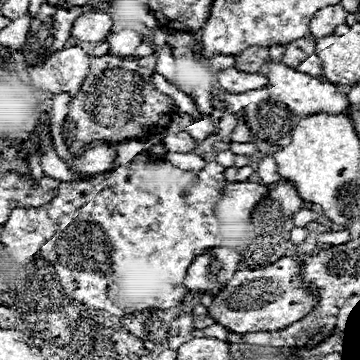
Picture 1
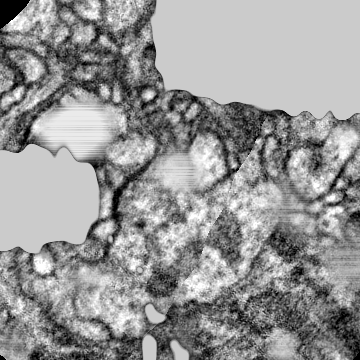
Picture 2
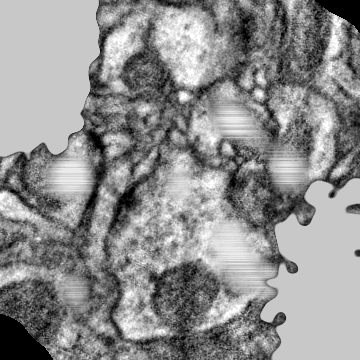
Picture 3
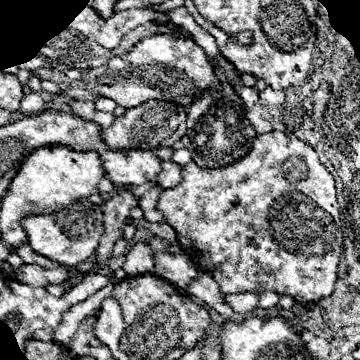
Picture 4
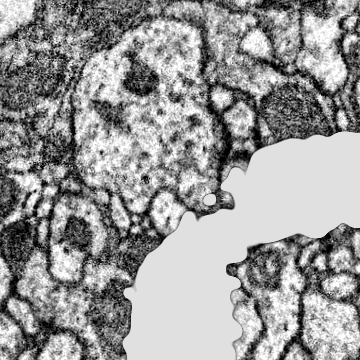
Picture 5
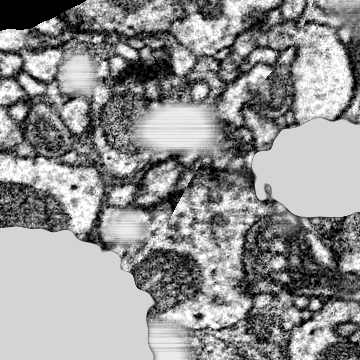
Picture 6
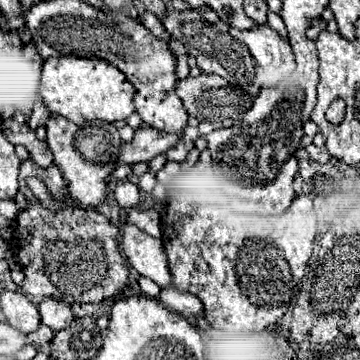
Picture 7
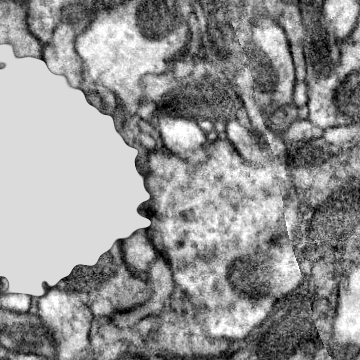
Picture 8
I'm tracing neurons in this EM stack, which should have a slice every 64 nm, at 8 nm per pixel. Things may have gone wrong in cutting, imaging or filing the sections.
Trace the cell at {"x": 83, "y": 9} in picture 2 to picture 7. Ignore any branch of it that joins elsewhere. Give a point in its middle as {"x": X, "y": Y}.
{"x": 83, "y": 89}

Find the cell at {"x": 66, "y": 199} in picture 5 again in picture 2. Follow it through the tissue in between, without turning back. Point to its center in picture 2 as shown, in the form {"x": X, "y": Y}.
{"x": 312, "y": 171}

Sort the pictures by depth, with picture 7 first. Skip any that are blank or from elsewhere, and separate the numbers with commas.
7, 6, 4, 3, 1, 8, 5, 2

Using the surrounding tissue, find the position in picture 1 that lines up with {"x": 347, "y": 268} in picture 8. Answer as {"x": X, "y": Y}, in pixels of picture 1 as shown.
{"x": 35, "y": 344}

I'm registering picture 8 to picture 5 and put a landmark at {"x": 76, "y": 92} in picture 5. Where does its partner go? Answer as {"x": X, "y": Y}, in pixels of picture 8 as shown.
{"x": 291, "y": 215}

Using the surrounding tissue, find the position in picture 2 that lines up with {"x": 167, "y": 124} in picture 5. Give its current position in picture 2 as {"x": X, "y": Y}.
{"x": 163, "y": 239}

